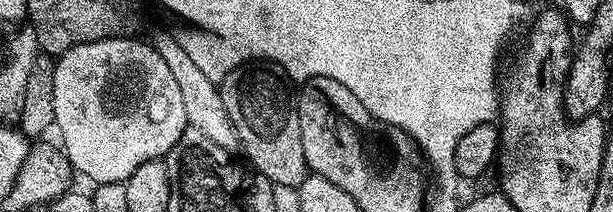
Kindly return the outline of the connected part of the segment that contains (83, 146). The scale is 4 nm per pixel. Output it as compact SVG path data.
M121 37L118 39L103 39L102 41L90 41L82 45L74 45L74 49L67 51L65 55L59 56L54 63L54 117L56 118L54 127L60 130L59 142L62 144L64 154L68 156L72 164L73 172L85 175L92 179L93 184L97 183L123 183L132 176L134 169L151 159L164 159L174 149L174 145L182 137L182 133L187 131L189 124L186 117L185 103L182 102L181 90L174 81L174 76L170 73L169 66L163 61L162 57L152 46L151 42L136 37Z

